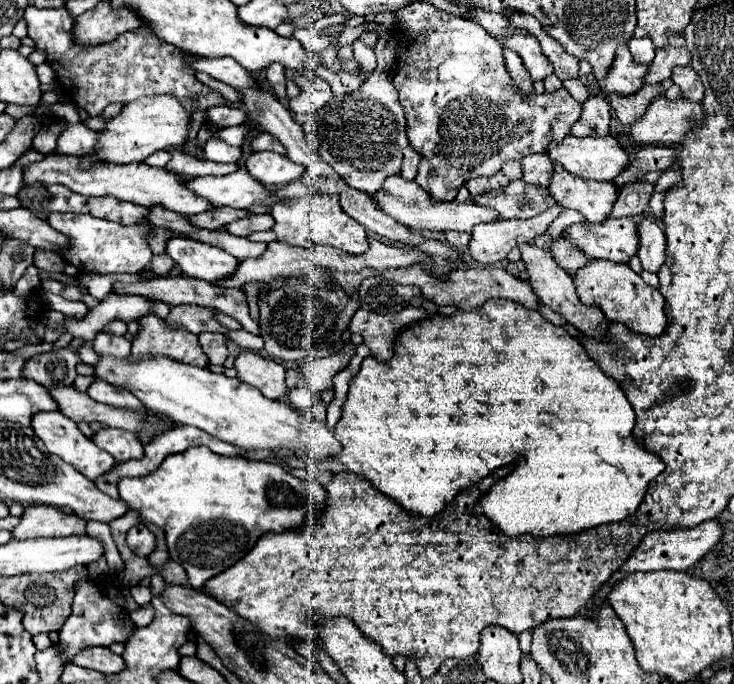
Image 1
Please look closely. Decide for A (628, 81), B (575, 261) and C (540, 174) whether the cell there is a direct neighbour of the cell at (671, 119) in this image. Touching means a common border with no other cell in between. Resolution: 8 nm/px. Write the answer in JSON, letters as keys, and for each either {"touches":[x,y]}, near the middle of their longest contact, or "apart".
{"A":"apart","B":"apart","C":"apart"}

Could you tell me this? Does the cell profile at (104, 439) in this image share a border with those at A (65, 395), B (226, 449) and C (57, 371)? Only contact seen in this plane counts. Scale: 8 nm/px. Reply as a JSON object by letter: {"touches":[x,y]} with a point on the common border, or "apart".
{"A":{"touches":[122,429]},"B":{"touches":[135,458]},"C":"apart"}

